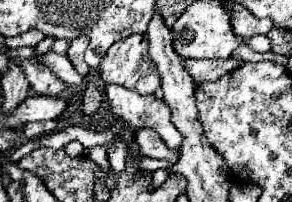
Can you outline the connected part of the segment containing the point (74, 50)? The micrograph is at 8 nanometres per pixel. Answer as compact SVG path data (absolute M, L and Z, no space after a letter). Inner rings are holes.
M81 35L81 37L73 39L73 41L69 43L69 49L67 49L67 57L69 57L69 61L73 63L73 67L77 69L77 73L83 75L83 77L89 73L89 65L87 65L85 59L83 59L87 45L89 45L89 39L87 39L85 35Z

